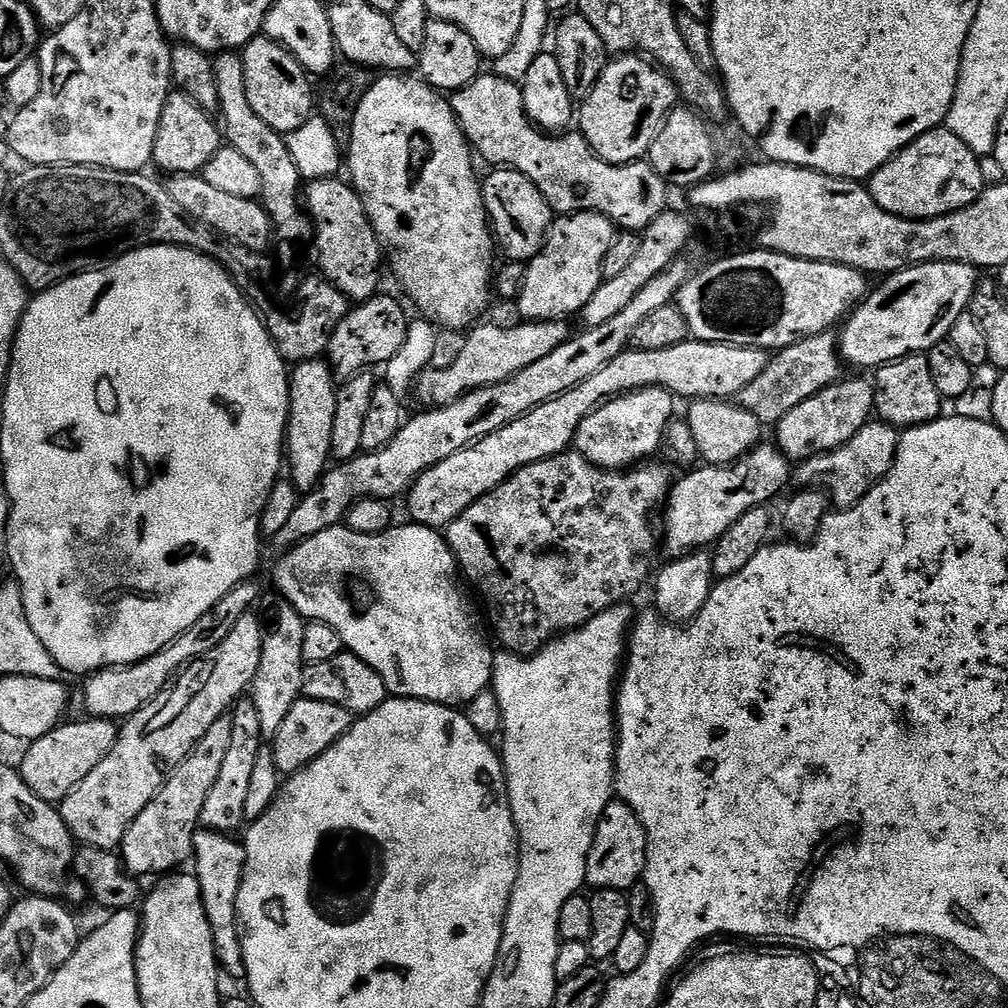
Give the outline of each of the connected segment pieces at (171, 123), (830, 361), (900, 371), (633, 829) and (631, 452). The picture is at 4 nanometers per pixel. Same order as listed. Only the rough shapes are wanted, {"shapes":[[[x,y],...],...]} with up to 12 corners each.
{"shapes":[[[186,93],[162,110],[152,164],[200,174],[218,154],[217,121]],[[835,331],[779,349],[738,403],[774,426],[841,379]],[[927,355],[874,372],[875,415],[897,430],[939,420]],[[612,799],[590,846],[587,887],[641,883],[648,839],[638,814]],[[667,388],[605,400],[574,441],[594,466],[631,470],[661,451]]]}

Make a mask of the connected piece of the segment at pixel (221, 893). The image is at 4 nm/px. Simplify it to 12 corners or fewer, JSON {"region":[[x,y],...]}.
{"region":[[197,831],[192,868],[221,973],[247,979],[237,926],[245,850]]}

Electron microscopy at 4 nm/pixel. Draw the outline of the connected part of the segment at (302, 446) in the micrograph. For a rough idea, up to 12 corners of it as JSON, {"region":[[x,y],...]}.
{"region":[[332,367],[288,373],[286,472],[300,494],[333,459]]}

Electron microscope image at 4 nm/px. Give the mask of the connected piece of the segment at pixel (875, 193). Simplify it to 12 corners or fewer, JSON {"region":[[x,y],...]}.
{"region":[[947,126],[907,144],[866,187],[929,220],[984,191],[980,157]]}

